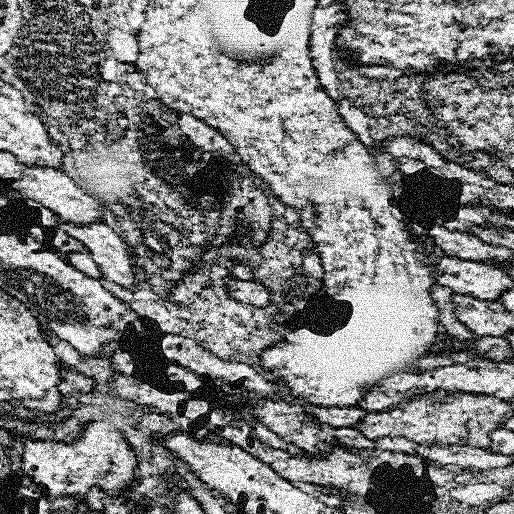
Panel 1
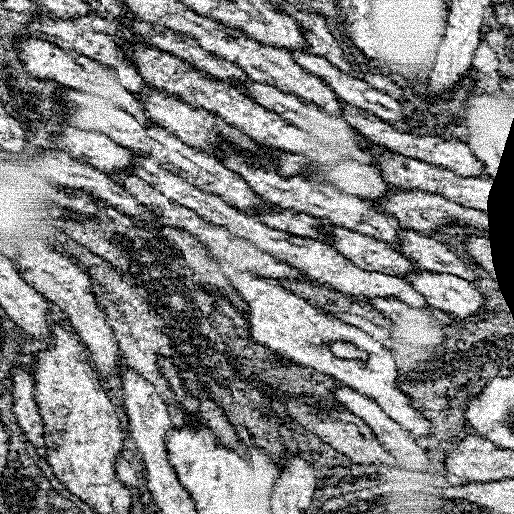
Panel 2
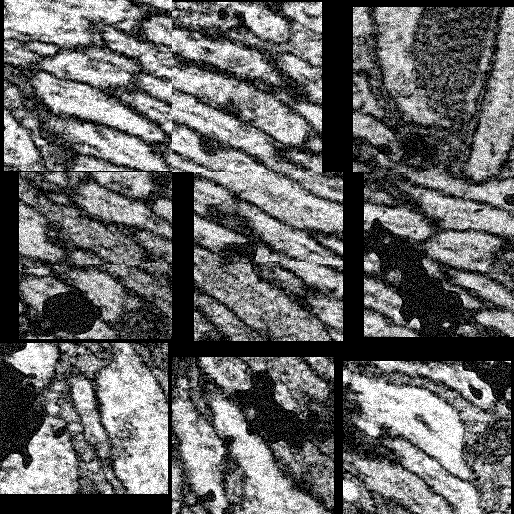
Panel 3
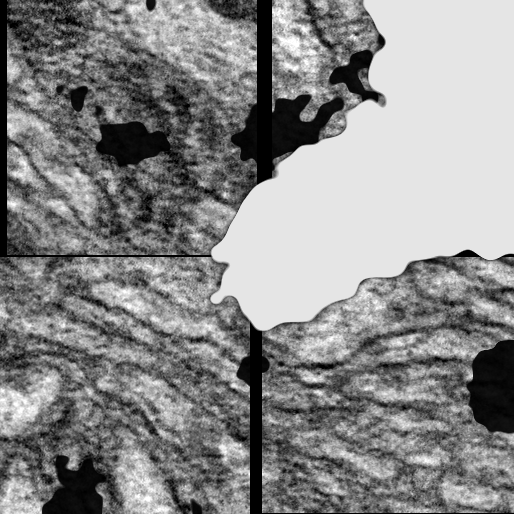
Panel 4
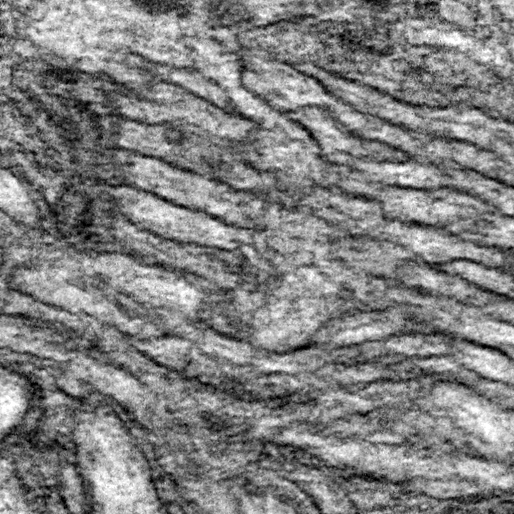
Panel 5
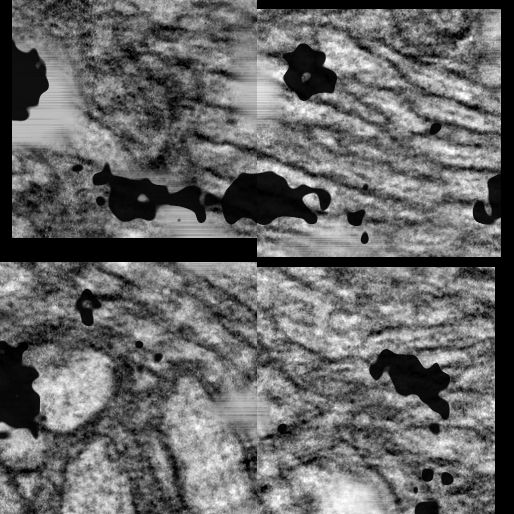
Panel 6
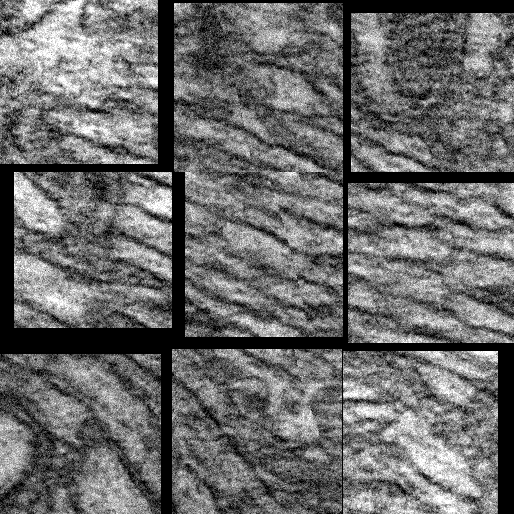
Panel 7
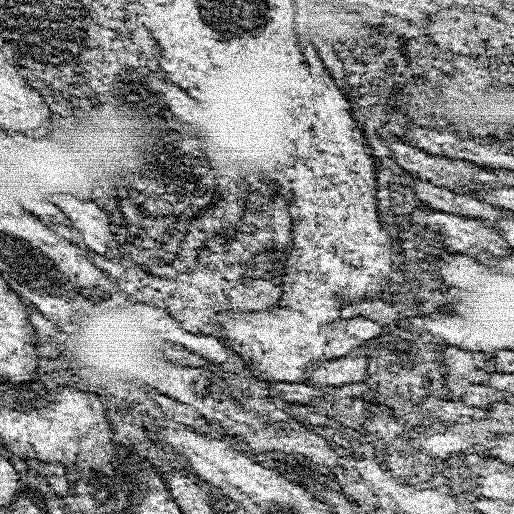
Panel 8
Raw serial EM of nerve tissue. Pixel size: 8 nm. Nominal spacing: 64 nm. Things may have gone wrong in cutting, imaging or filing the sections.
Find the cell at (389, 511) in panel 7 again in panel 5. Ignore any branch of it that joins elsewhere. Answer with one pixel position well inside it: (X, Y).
(443, 490)

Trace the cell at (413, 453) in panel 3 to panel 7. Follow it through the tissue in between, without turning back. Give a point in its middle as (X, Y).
(456, 510)

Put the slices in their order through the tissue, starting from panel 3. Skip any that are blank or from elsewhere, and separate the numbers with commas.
3, 2, 7, 6, 5, 4, 1, 8

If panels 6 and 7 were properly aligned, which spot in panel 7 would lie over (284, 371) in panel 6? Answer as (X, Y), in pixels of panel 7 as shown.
(235, 446)

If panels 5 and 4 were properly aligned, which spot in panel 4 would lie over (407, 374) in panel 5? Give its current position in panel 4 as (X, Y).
(449, 399)

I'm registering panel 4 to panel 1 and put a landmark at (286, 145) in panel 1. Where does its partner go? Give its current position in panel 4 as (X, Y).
(278, 86)

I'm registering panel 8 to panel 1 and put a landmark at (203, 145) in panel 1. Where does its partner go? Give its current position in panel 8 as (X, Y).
(182, 116)

